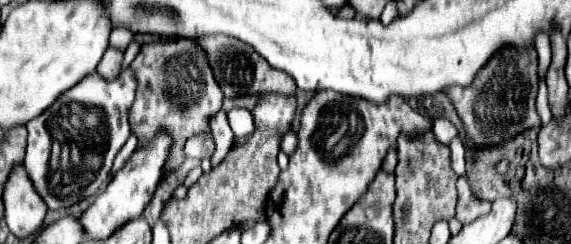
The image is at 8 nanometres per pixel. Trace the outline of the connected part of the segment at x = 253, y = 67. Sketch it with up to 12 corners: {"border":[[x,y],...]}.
{"border":[[201,37],[225,97],[281,93],[297,85],[253,47]]}

